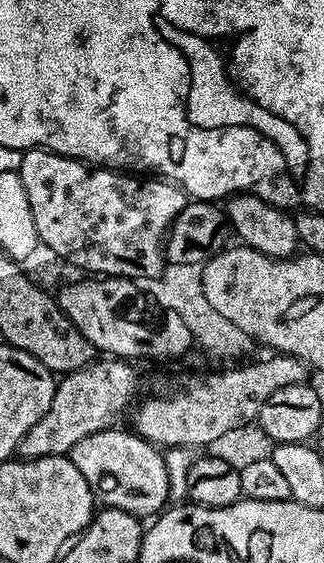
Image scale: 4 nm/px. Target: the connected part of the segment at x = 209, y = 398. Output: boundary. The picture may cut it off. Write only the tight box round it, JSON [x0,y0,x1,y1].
[132,354,308,450]

